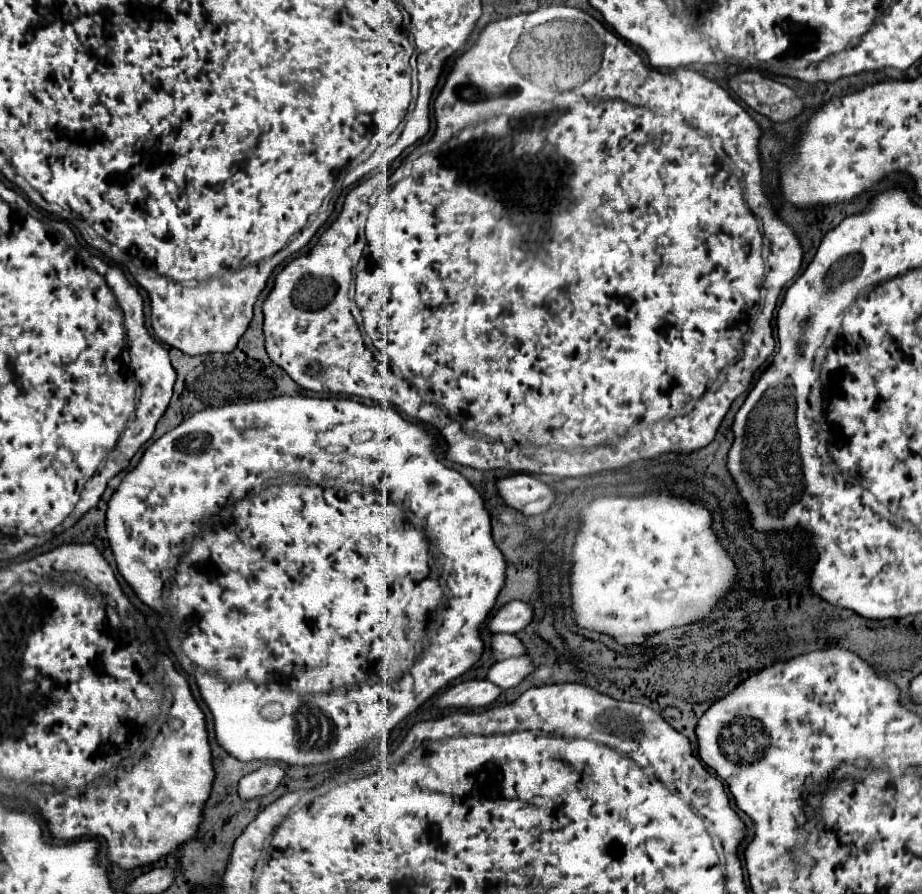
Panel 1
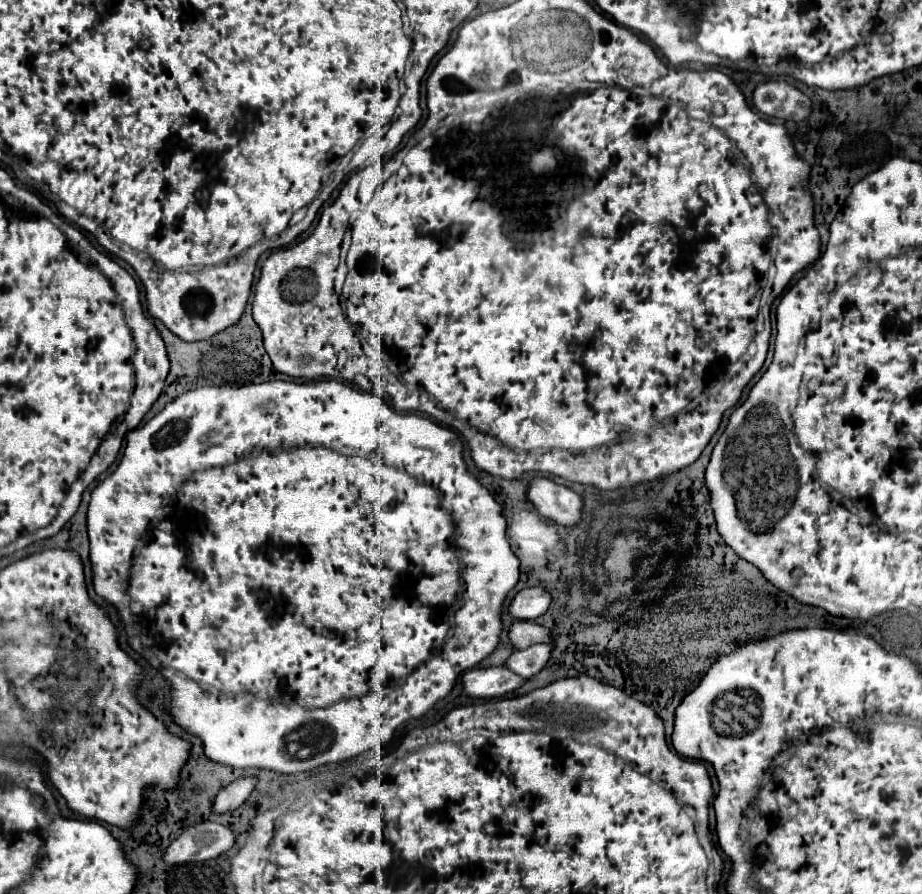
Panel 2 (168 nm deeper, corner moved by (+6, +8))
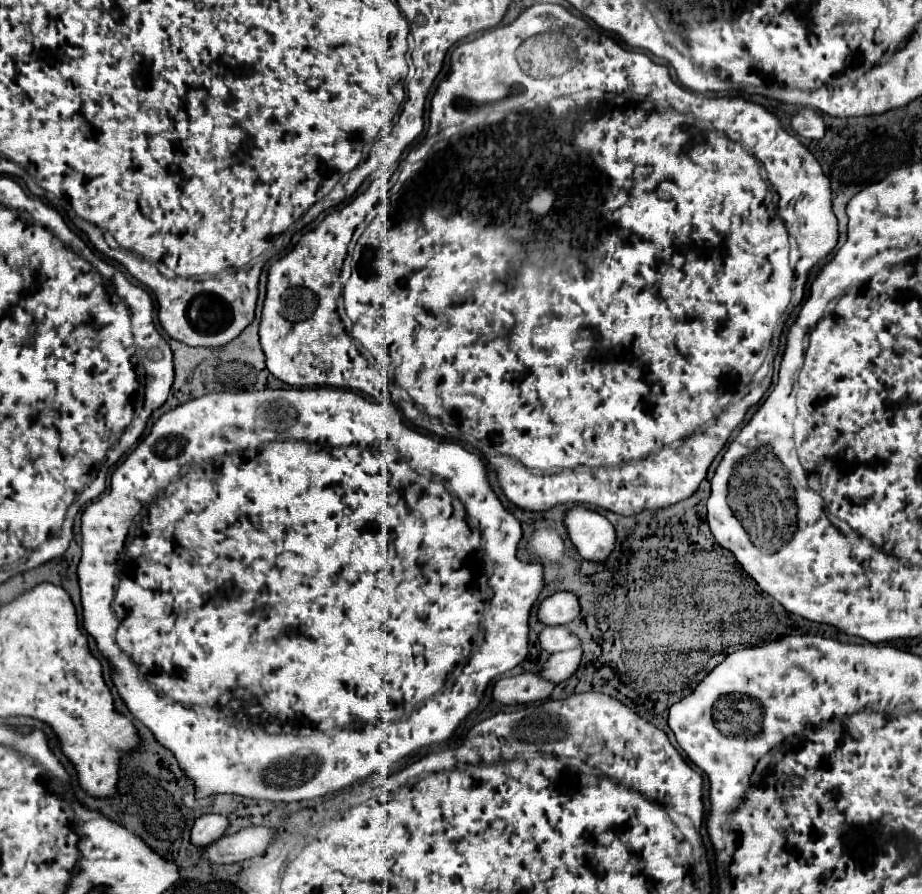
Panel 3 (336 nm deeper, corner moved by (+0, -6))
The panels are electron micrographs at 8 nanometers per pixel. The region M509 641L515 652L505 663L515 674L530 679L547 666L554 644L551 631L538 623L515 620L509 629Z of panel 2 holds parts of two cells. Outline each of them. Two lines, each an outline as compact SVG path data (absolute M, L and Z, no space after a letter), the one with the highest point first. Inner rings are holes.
M515 620L509 630L509 641L515 649L525 649L540 643L552 643L553 640L549 628L533 621Z
M540 643L525 649L515 649L505 665L515 674L530 679L547 666L554 648L553 643Z

